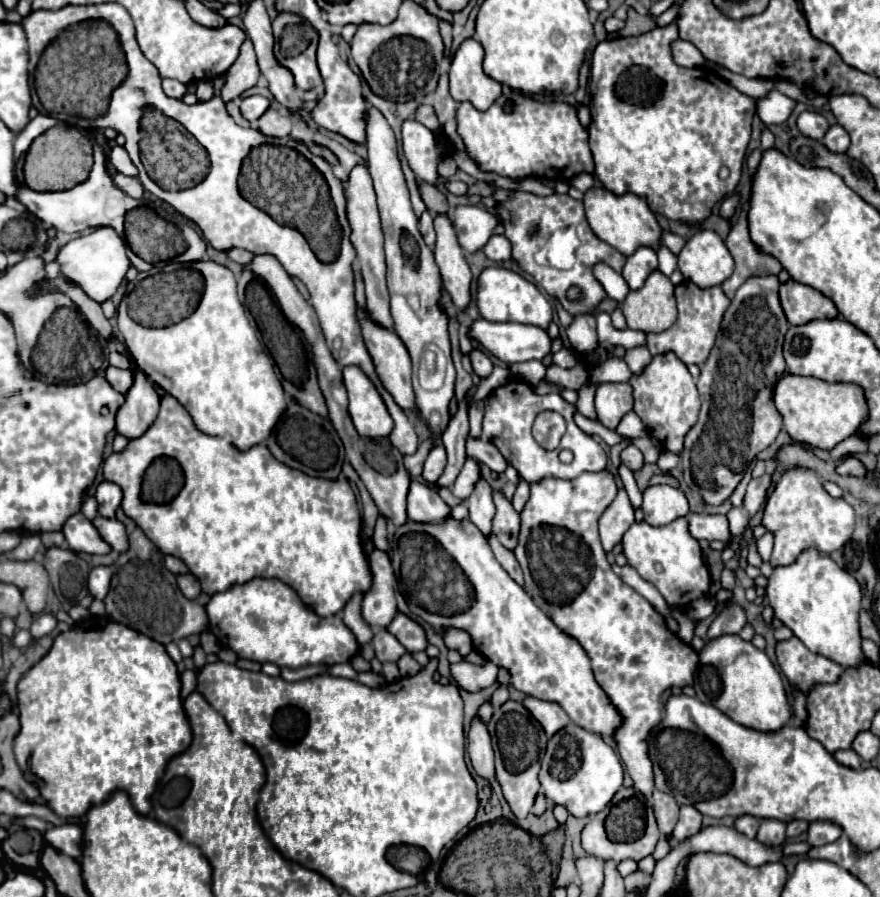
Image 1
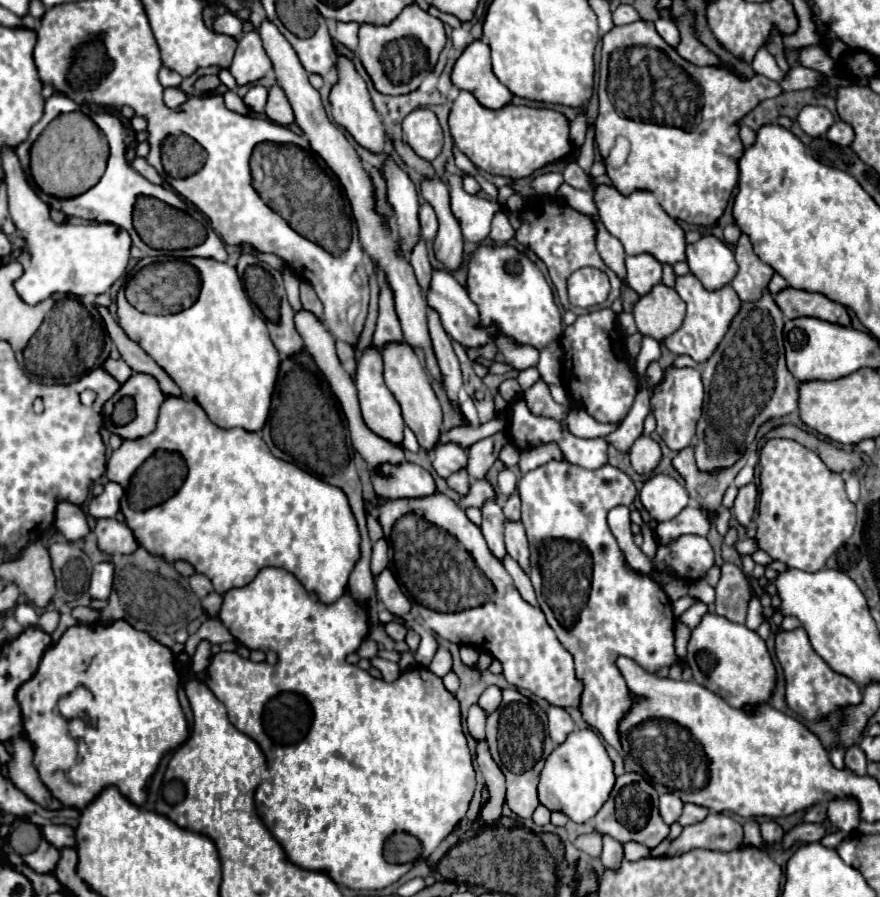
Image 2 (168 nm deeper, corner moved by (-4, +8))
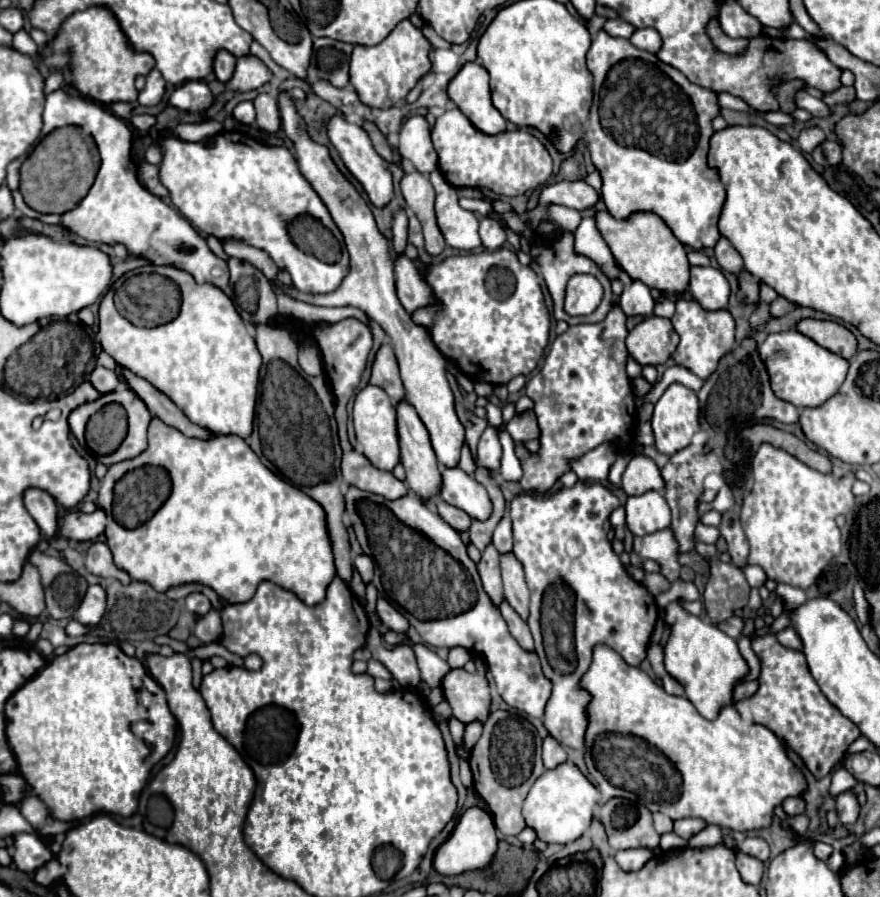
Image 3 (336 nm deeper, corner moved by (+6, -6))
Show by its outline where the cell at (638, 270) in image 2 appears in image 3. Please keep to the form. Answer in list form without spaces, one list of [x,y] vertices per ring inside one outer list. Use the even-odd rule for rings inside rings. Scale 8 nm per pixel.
[[[632,281],[620,295],[618,305],[622,307],[622,311],[630,317],[630,315],[652,315],[654,311],[654,299],[650,295],[650,289],[642,283],[642,281]]]

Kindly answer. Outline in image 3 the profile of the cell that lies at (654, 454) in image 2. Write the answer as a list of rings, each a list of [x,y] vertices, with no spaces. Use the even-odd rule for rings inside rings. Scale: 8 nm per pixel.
[[[634,455],[622,473],[622,489],[626,495],[642,495],[646,491],[662,491],[662,477],[656,463],[646,455]]]

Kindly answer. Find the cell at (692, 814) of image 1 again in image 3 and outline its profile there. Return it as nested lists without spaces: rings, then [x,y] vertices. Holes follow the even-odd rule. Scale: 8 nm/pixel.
[[[678,819],[678,821],[674,821],[674,833],[682,839],[690,839],[702,827],[706,827],[706,823],[702,819]]]

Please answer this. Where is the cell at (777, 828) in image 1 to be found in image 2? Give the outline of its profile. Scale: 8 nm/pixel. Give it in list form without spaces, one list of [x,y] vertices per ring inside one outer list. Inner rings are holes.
[[[770,819],[760,823],[760,831],[762,831],[762,837],[764,837],[766,843],[778,843],[782,839],[782,835],[784,835],[782,827],[778,823],[770,821]]]

